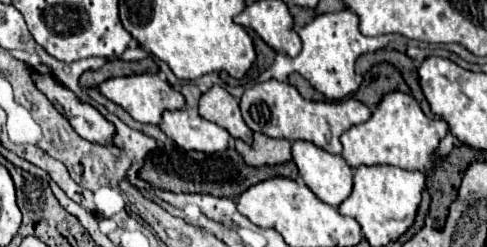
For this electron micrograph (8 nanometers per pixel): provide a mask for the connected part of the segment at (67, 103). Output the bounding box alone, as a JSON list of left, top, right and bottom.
[34,73,116,145]

